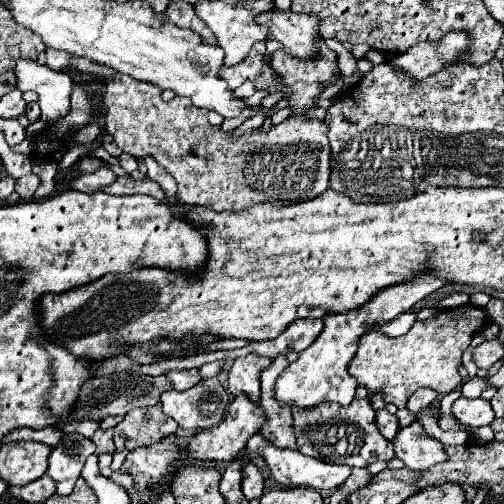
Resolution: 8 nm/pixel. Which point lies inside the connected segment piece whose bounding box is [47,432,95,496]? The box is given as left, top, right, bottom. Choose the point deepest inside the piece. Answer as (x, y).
(65, 463)

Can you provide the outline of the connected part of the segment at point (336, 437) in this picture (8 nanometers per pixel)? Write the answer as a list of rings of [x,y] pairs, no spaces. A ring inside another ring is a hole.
[[[353,400],[347,408],[341,408],[339,404],[321,404],[321,408],[309,408],[309,412],[293,412],[293,420],[299,450],[305,456],[357,468],[369,466],[377,460],[391,460],[395,456],[393,444],[385,440],[375,426],[375,410],[369,400]]]

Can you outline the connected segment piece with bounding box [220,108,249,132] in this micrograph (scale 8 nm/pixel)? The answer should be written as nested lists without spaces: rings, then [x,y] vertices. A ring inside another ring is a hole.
[[[249,108],[243,110],[243,112],[241,112],[239,116],[235,116],[235,118],[224,119],[220,127],[224,132],[232,132],[238,126],[243,124],[247,118],[249,118]]]

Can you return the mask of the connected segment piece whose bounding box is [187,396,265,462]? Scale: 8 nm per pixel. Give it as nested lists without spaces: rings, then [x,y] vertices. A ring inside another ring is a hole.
[[[237,396],[231,406],[229,406],[229,414],[227,418],[217,426],[217,428],[211,428],[209,432],[201,432],[197,436],[191,438],[189,446],[187,446],[187,454],[189,458],[193,460],[199,460],[199,462],[207,462],[207,460],[217,460],[217,462],[231,462],[239,456],[239,452],[245,448],[247,440],[259,432],[261,424],[265,422],[265,416],[263,412],[259,410],[257,404],[249,402],[247,396]]]

